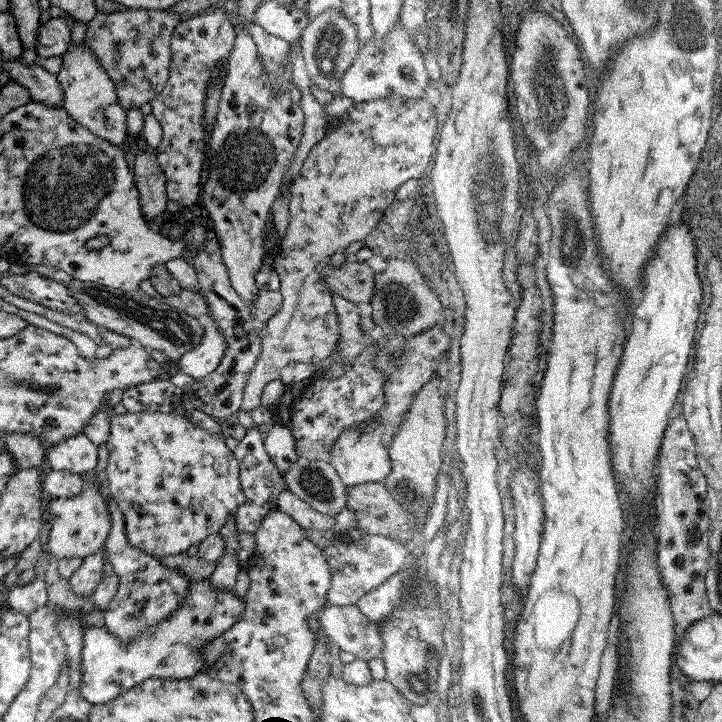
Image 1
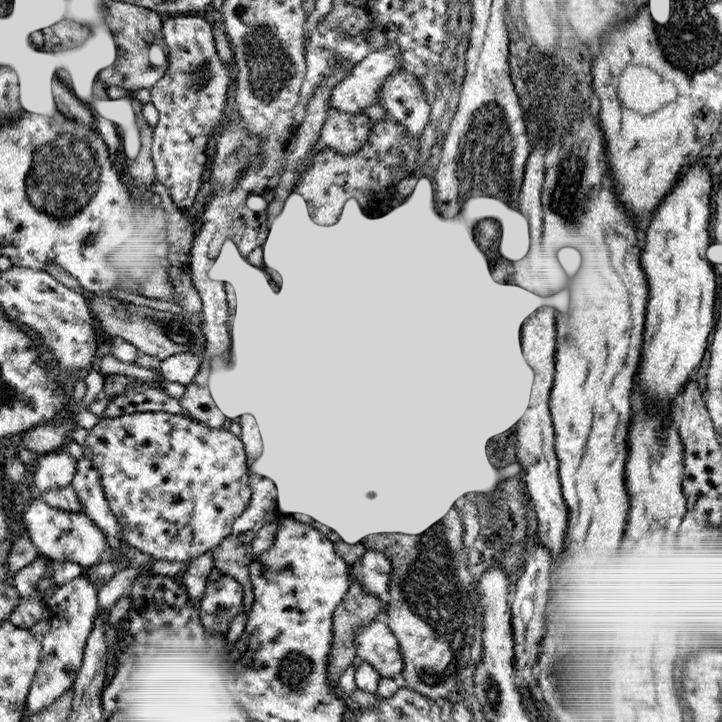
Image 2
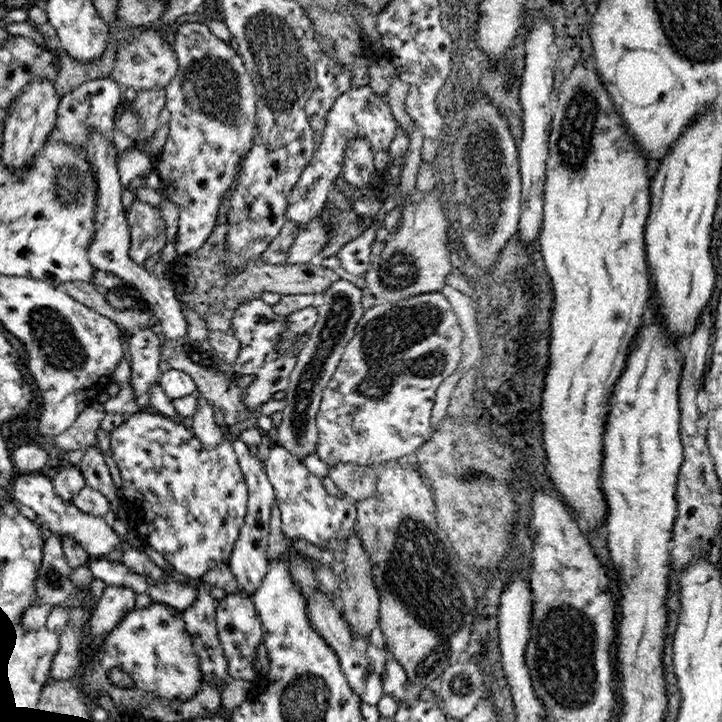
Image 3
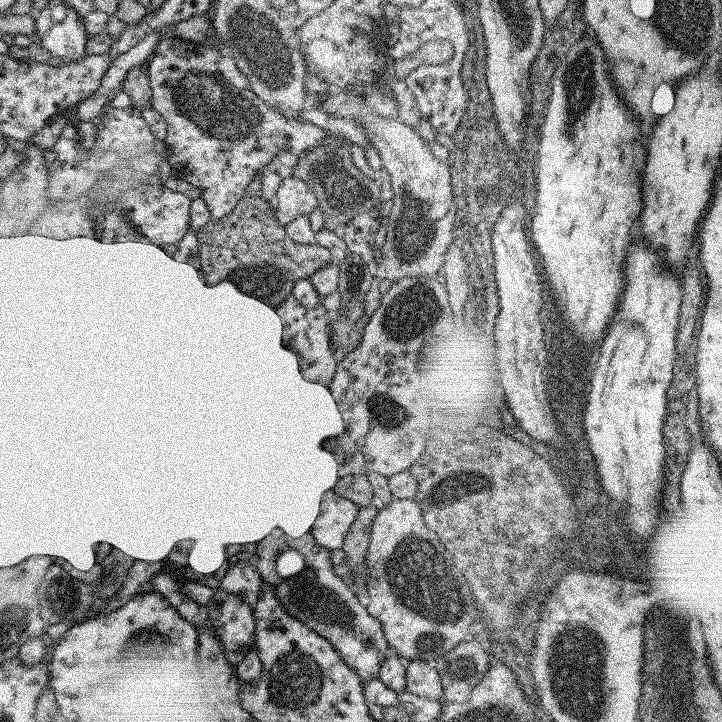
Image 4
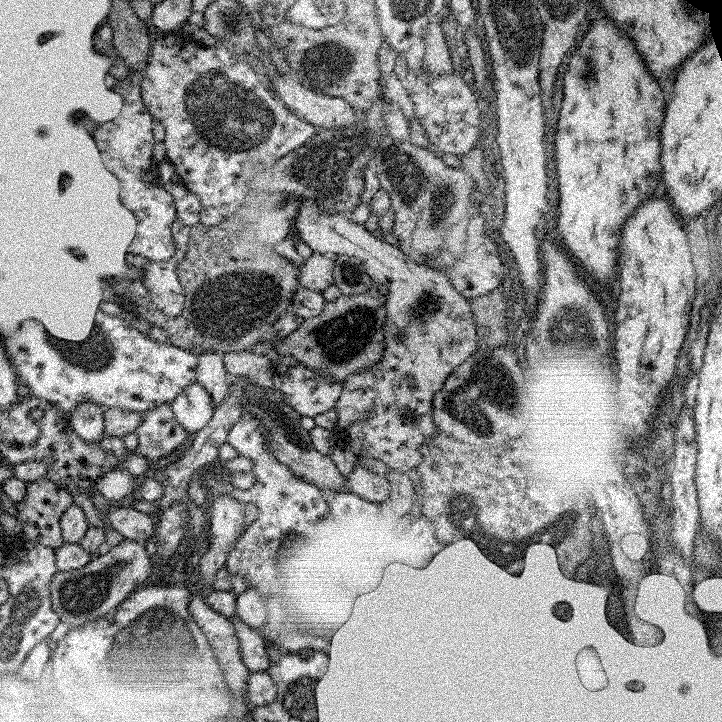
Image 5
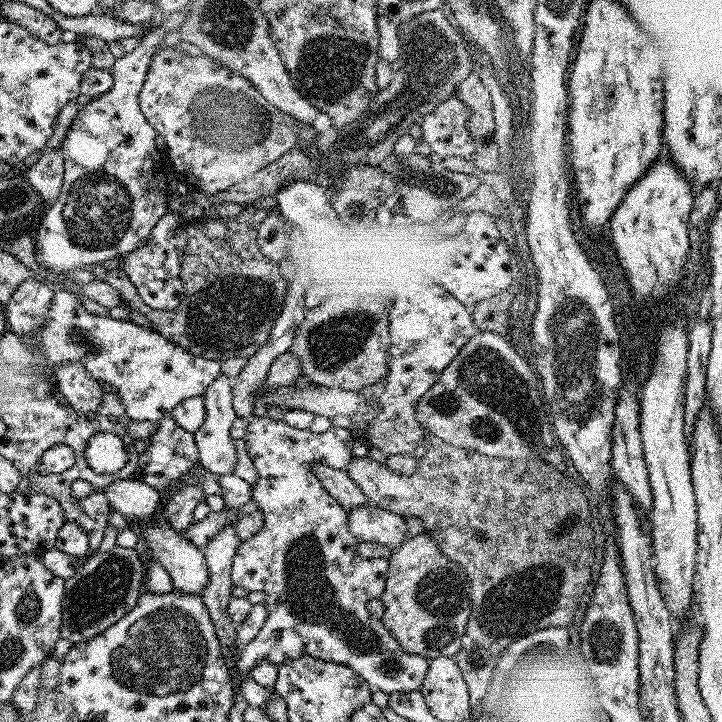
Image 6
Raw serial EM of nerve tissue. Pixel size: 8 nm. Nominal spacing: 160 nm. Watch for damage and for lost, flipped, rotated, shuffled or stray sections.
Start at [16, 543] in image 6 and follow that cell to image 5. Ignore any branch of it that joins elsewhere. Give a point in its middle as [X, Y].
[40, 513]

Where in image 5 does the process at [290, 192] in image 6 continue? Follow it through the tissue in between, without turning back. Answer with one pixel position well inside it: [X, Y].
[386, 413]

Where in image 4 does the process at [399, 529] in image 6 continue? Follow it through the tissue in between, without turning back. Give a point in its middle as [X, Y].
[331, 516]

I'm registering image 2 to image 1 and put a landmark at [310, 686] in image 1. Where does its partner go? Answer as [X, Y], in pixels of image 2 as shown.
[315, 691]

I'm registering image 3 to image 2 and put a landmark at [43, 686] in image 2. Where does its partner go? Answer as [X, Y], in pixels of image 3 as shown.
[47, 672]

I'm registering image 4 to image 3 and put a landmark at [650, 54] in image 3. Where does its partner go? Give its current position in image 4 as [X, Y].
[639, 58]

